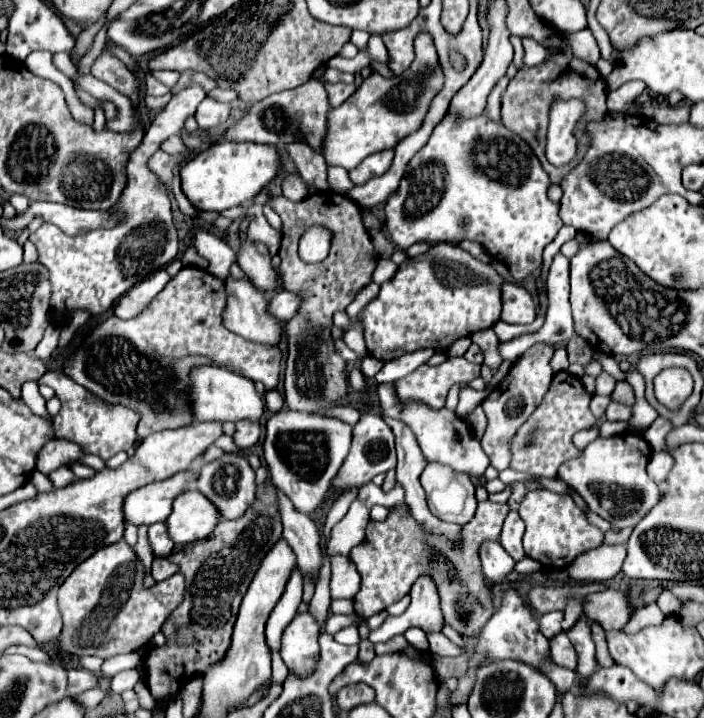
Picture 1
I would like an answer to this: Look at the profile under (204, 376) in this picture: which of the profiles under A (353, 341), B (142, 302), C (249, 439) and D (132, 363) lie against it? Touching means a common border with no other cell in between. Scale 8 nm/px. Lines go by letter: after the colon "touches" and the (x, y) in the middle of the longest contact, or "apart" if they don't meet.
A: apart
B: apart
C: touches (247, 419)
D: touches (212, 365)

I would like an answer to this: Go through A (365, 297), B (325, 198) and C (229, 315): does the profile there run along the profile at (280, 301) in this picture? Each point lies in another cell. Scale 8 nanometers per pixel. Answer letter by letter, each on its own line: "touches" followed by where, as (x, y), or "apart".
A: apart
B: touches (297, 298)
C: touches (270, 314)

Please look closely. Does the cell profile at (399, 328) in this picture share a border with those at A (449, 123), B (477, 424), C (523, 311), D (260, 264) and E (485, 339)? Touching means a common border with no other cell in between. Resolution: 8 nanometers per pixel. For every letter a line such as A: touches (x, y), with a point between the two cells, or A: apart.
A: touches (445, 242)
B: apart
C: touches (500, 301)
D: apart
E: touches (480, 329)

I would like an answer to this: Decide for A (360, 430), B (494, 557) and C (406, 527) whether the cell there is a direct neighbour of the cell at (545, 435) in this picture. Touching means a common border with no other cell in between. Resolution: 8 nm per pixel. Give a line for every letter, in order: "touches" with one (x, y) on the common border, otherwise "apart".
A: apart
B: apart
C: apart

